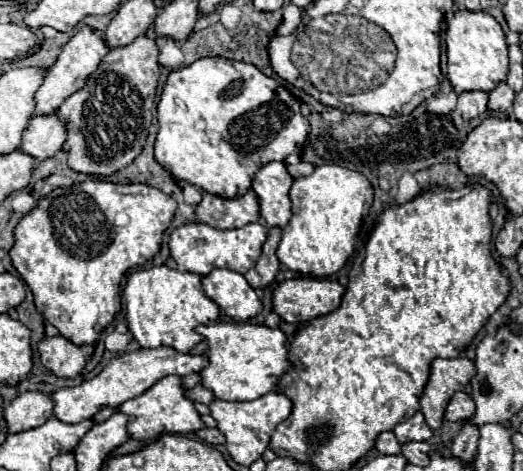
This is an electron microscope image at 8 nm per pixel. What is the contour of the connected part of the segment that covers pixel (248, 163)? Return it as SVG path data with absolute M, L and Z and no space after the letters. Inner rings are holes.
M200 58L196 60L194 64L188 64L180 70L172 70L166 84L164 84L164 90L162 90L162 96L160 96L160 102L158 102L158 136L156 136L156 144L154 144L154 154L156 154L156 162L160 166L164 166L172 178L176 180L184 180L184 182L190 182L210 194L216 194L216 196L222 196L222 198L236 198L244 192L250 190L250 184L252 184L252 178L254 174L268 162L284 162L290 154L300 154L302 152L302 146L308 138L308 130L310 130L310 124L308 120L300 114L300 102L282 86L278 84L274 78L268 78L264 76L256 66L252 64L246 64L246 62L236 62L236 60L228 60L228 58Z

